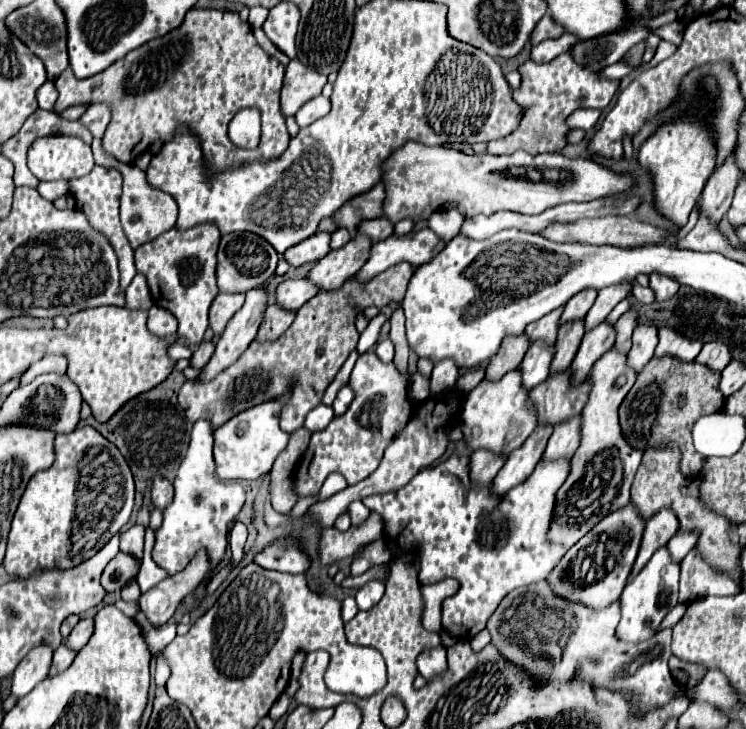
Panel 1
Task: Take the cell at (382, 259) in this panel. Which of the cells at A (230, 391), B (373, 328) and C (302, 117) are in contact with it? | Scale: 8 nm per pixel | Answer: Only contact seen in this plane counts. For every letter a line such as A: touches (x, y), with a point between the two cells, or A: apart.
A: touches (383, 271)
B: apart
C: apart

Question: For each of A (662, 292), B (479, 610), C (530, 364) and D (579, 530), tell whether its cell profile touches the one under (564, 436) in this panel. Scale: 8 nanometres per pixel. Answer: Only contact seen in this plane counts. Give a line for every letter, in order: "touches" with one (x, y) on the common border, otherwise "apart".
A: apart
B: touches (555, 459)
C: apart
D: touches (579, 437)

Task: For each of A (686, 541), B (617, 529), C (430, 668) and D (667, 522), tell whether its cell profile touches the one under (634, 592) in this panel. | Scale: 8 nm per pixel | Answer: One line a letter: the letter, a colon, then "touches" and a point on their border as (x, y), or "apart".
A: touches (670, 557)
B: touches (622, 590)
C: apart
D: touches (647, 561)

